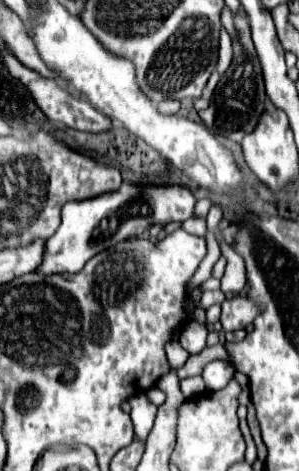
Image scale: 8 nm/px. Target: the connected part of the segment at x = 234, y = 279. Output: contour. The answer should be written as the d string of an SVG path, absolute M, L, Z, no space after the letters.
M221 242L221 254L227 258L227 268L221 278L223 294L239 294L245 288L245 264L239 254L231 250L229 244Z

